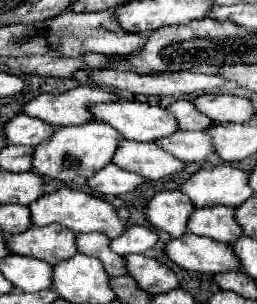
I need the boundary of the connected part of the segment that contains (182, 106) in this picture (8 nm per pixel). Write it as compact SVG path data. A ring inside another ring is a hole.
M186 99L174 101L166 109L176 117L178 129L184 129L184 131L204 131L210 125L214 125L214 121L210 121L206 115L198 113L194 109L194 105L190 105L190 101L186 101Z

